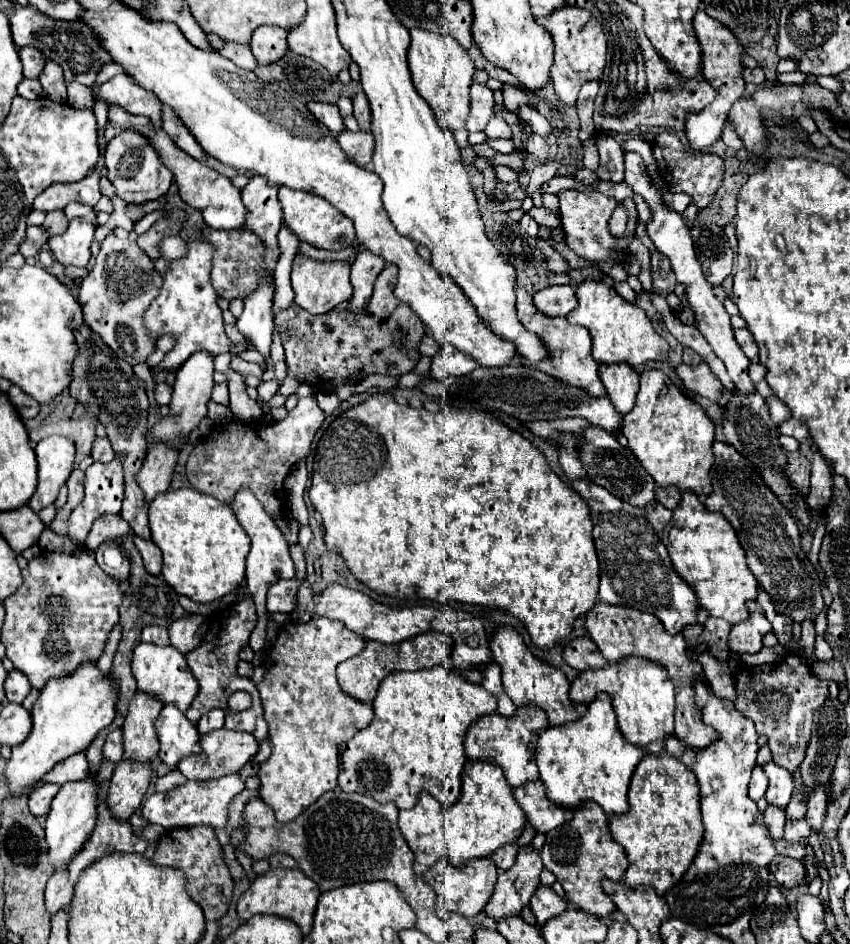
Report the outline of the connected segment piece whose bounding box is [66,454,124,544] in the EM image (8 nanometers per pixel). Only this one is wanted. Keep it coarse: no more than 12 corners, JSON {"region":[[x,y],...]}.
{"region":[[120,454],[86,470],[86,496],[68,518],[84,544],[92,524],[124,500]]}

